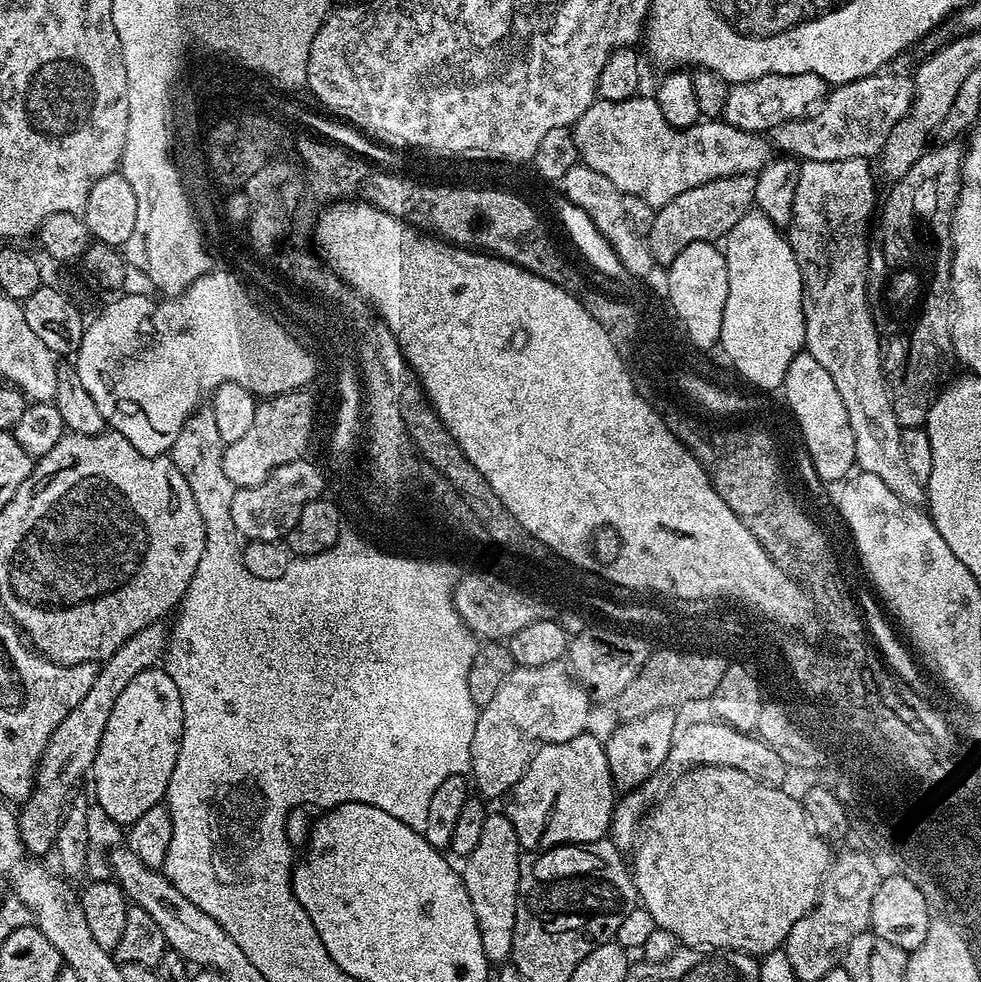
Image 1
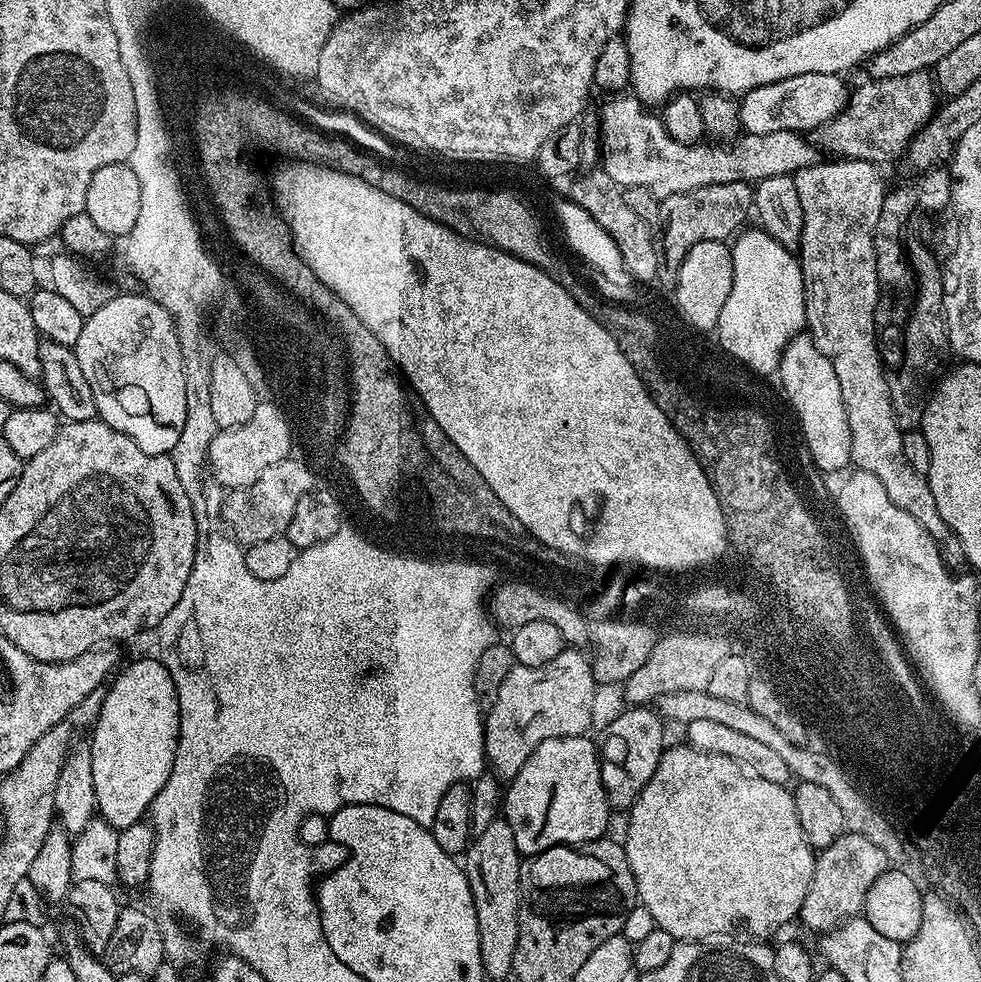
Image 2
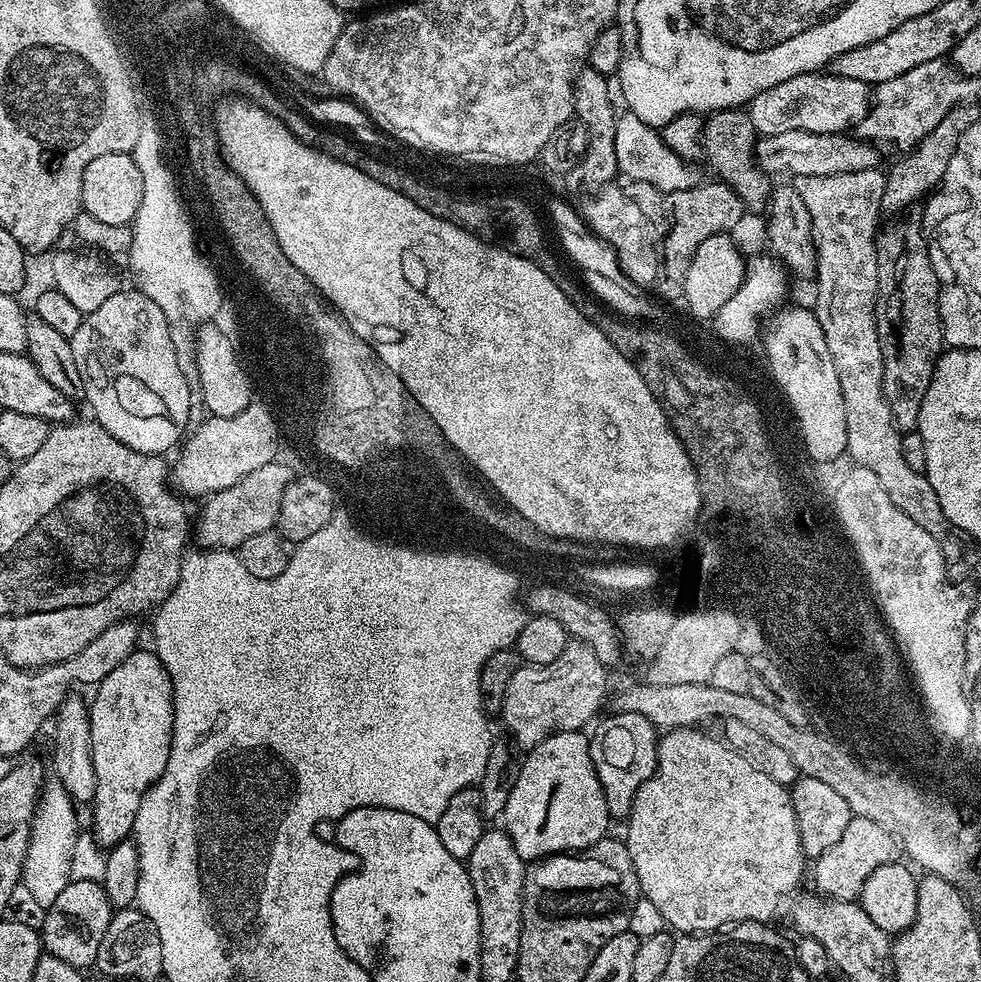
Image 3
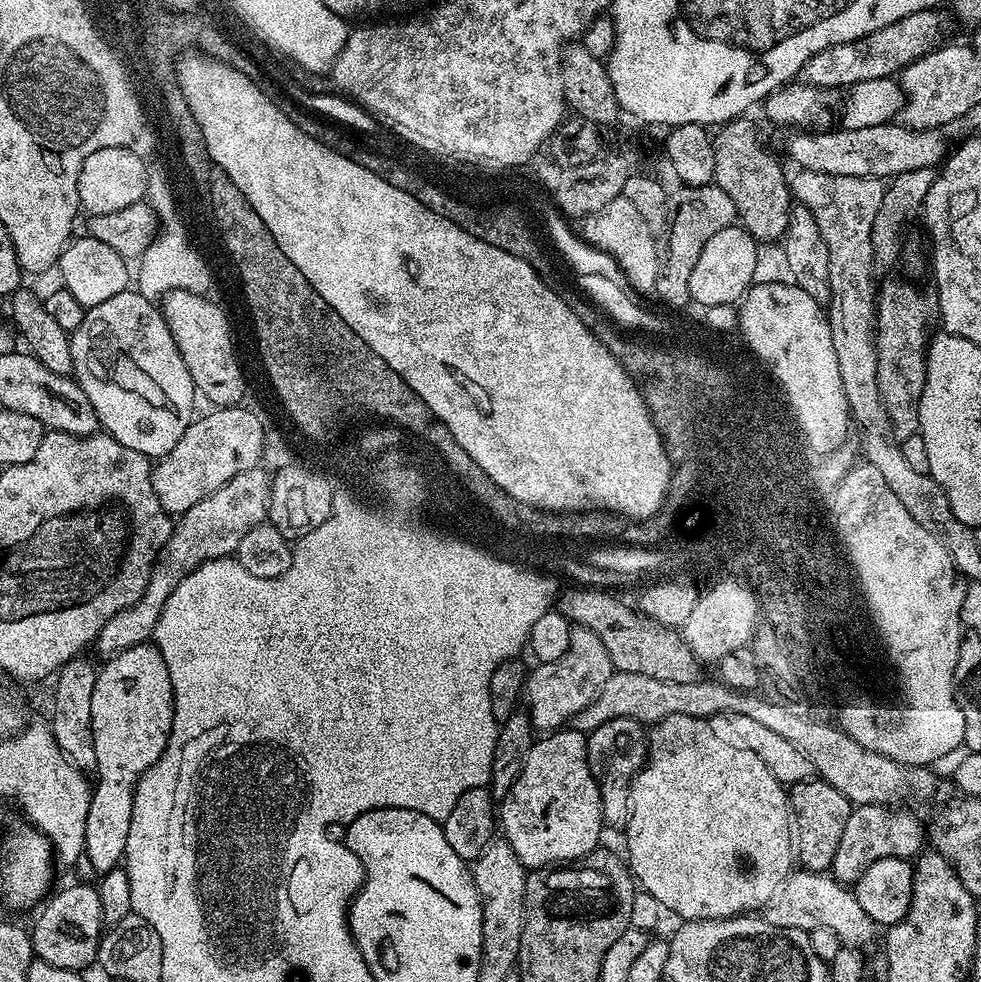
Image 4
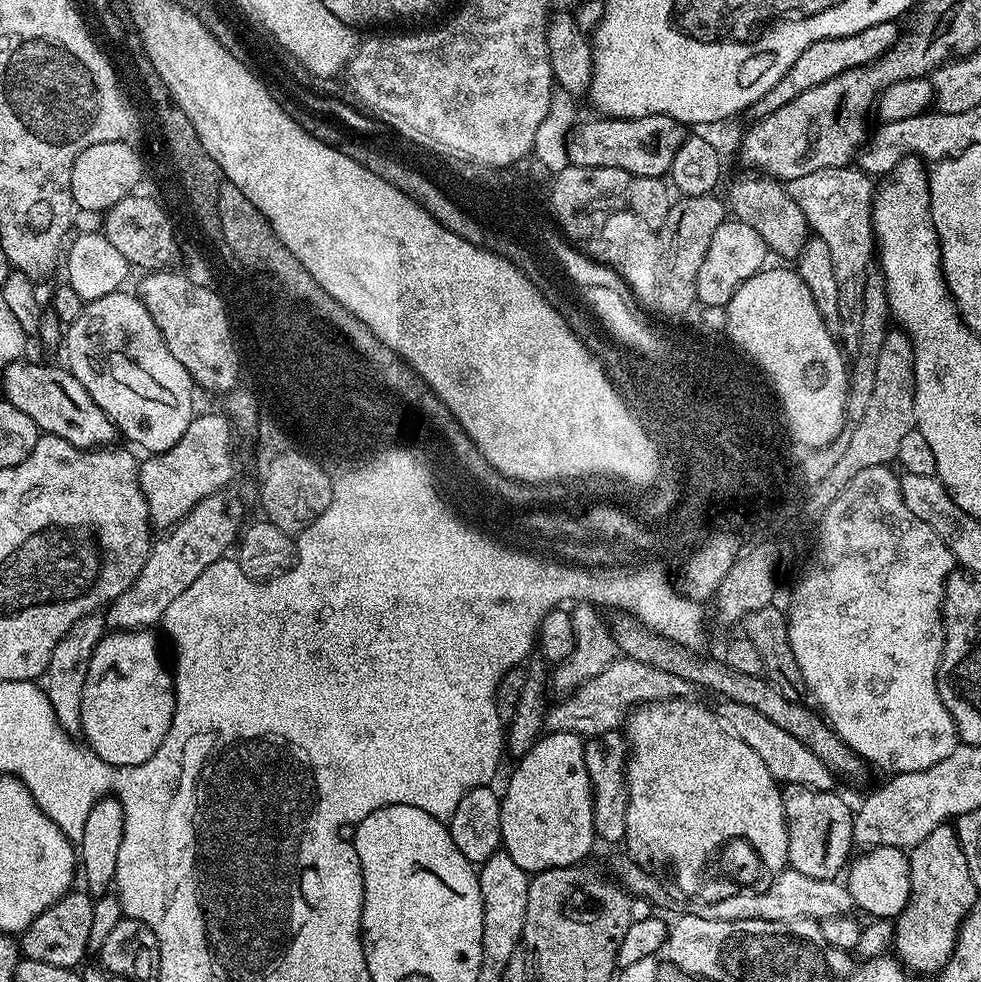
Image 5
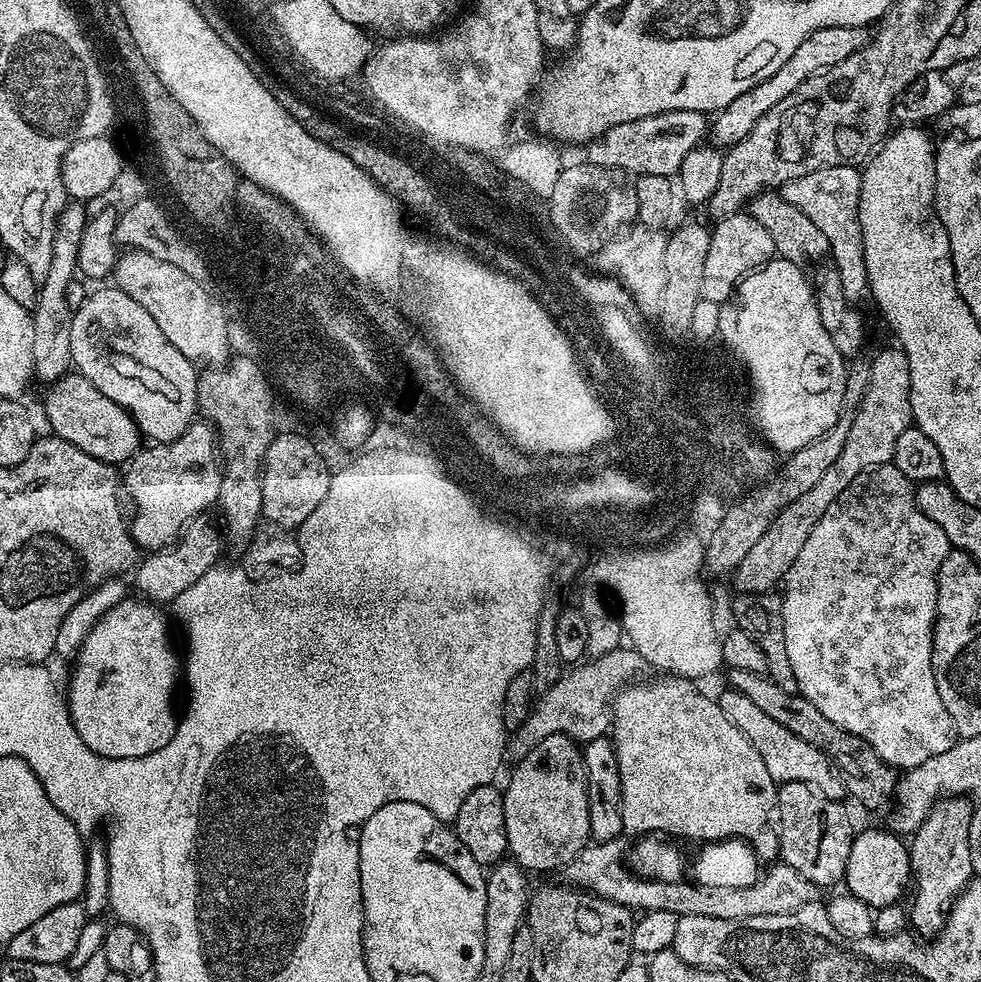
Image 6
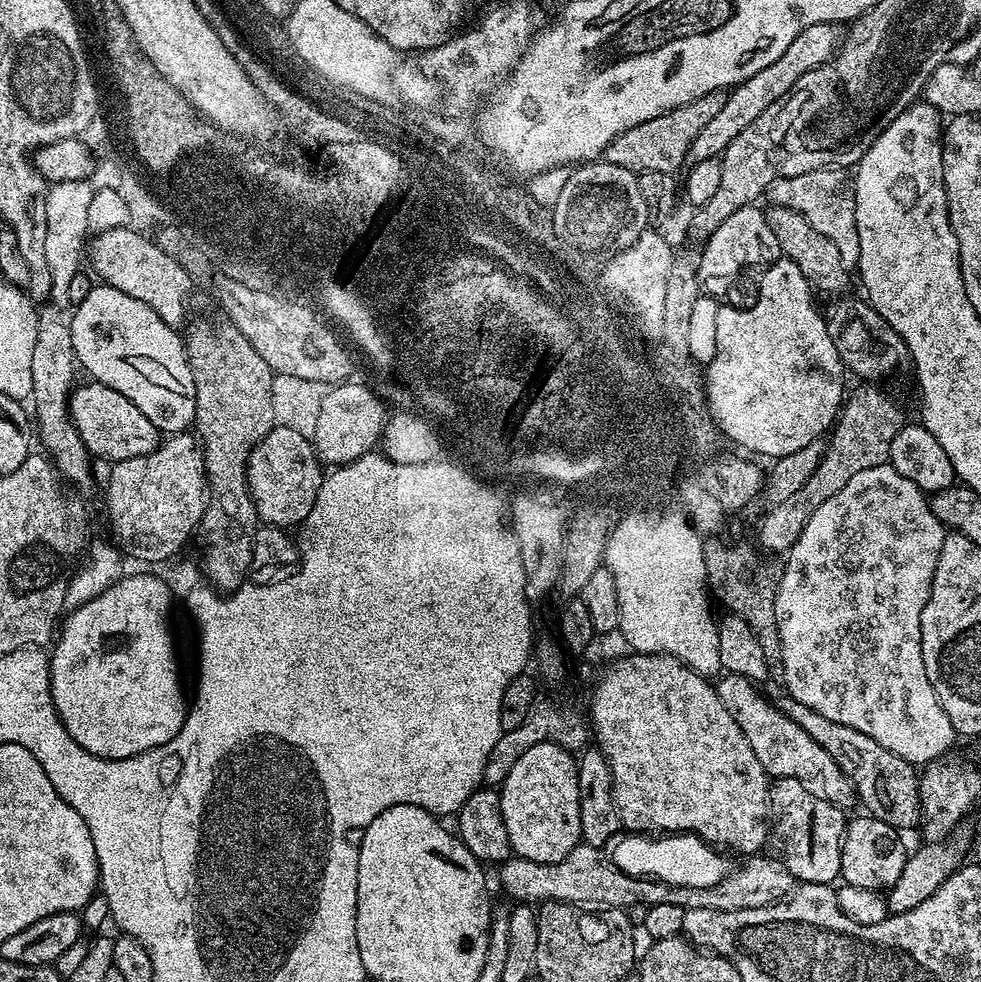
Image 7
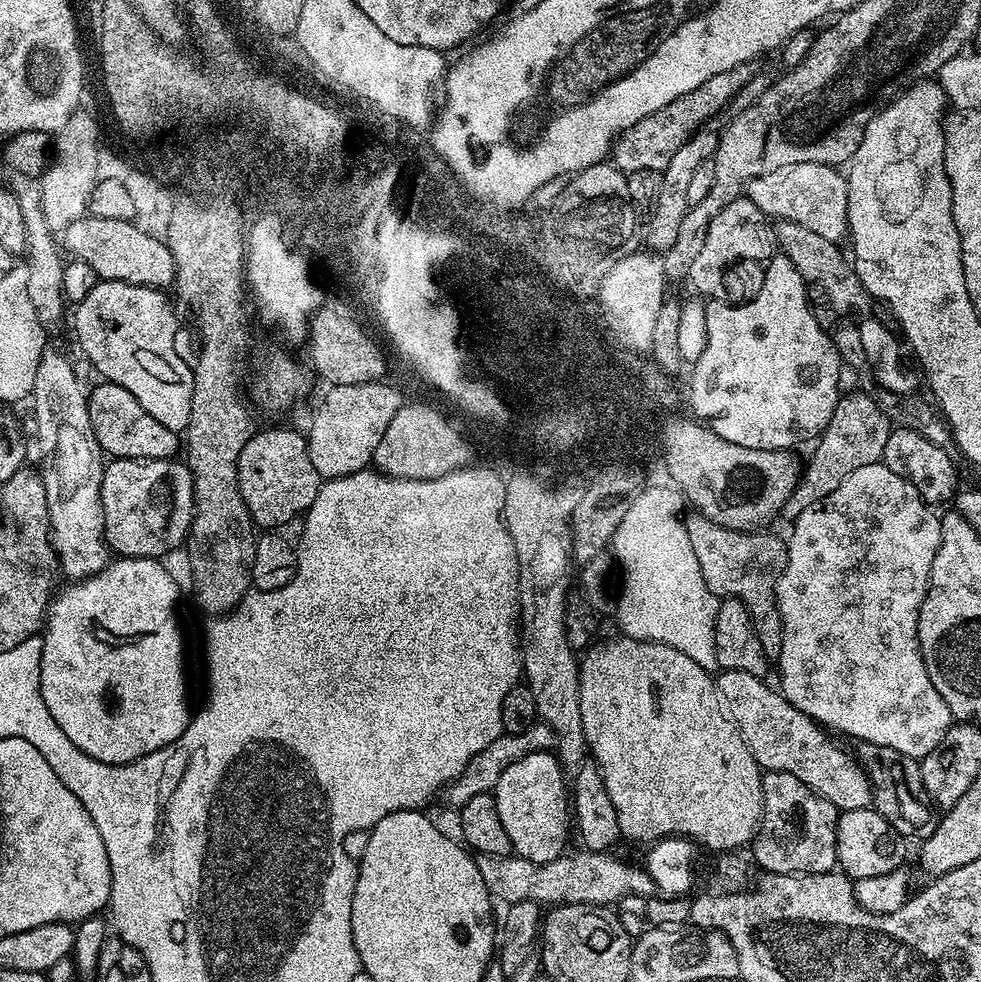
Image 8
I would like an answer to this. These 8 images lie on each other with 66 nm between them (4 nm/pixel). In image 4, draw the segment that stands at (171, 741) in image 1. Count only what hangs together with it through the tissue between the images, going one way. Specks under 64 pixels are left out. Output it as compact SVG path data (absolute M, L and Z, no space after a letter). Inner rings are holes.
M155 643L130 646L116 656L105 659L104 665L99 665L94 682L91 699L90 722L93 726L94 751L97 755L95 775L100 775L100 781L95 781L92 793L92 808L86 814L84 823L84 851L90 866L96 874L103 874L121 867L126 850L126 838L130 834L130 818L132 817L132 795L140 775L150 766L158 762L158 758L166 750L168 735L172 729L174 718L174 701L172 698L172 683L170 670L156 649Z

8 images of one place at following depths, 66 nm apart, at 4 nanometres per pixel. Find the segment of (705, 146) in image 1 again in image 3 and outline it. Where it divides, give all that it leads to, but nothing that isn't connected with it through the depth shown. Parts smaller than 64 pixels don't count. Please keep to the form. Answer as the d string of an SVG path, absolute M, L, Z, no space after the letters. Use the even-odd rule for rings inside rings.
M624 110L616 117L614 130L614 154L618 158L618 172L621 177L638 182L650 182L664 193L695 188L698 183L696 172L689 161L666 146L663 135L657 129L642 122L634 113ZM786 130L786 134L760 136L755 146L755 161L772 178L777 176L813 176L814 174L850 174L877 167L877 145L852 134L814 134L806 130Z

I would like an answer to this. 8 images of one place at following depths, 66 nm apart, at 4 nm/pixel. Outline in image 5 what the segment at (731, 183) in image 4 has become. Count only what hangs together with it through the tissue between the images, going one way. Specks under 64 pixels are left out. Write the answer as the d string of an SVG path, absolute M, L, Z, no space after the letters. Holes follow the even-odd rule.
M750 174L738 177L728 190L726 204L731 215L757 230L774 256L797 259L810 237L808 219L802 214L801 207L790 198L787 187L779 179L763 174Z

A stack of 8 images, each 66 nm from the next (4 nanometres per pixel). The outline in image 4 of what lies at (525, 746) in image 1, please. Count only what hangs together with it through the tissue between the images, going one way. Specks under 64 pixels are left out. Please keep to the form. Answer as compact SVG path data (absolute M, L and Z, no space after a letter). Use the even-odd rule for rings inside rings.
M573 627L570 638L570 650L558 658L558 662L549 664L536 664L527 673L526 687L522 696L528 705L526 711L532 720L533 729L547 734L553 730L560 730L577 716L606 686L608 679L612 677L613 667L610 656L606 654L606 648L589 628Z

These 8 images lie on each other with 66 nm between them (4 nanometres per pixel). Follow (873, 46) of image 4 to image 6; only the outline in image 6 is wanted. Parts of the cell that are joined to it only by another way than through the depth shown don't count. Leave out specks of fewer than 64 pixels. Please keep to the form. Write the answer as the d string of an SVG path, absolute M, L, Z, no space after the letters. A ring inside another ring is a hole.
M864 25L862 27L823 27L808 35L770 78L746 90L746 94L738 94L738 98L734 98L730 106L721 108L715 113L710 124L711 143L721 150L727 150L732 145L742 142L742 138L746 138L750 130L754 130L754 126L758 126L758 122L766 118L766 114L770 114L770 110L774 110L778 102L782 102L782 98L790 98L790 94L794 94L794 90L802 82L808 81L810 77L827 68L834 67L838 62L845 61L850 54L864 48L871 40L871 33L871 29Z

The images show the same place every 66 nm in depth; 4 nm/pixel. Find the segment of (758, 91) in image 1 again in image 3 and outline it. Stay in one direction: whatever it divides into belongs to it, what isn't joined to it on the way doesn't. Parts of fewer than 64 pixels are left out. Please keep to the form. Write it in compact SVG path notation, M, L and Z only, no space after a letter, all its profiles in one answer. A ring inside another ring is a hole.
M819 71L803 72L755 96L746 111L753 120L756 133L760 136L773 136L786 134L786 130L806 130L814 134L844 134L859 124L872 106L873 89L857 79L833 74L820 75L824 74Z

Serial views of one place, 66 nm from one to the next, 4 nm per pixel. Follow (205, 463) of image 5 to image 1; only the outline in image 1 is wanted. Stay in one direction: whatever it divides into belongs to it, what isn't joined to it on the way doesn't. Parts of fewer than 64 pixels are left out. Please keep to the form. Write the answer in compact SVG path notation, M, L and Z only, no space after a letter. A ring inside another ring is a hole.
M285 392L257 403L254 426L250 426L246 438L238 438L238 442L227 445L222 454L222 470L226 470L226 478L230 478L230 482L234 482L237 488L249 488L266 482L270 473L278 470L280 461L302 454L308 426L314 422L312 398L307 392Z

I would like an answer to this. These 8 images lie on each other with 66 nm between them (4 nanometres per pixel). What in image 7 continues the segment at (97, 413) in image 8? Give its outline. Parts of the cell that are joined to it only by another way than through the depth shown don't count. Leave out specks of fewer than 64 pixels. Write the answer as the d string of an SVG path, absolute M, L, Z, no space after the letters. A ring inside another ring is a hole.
M87 383L73 387L68 397L68 409L82 442L97 461L138 458L150 454L162 443L160 429L146 418L146 414L142 414L142 410L138 410L138 406L134 406L134 402L130 402L130 398L126 398L126 394L118 394L118 390L110 390L110 386L105 384Z

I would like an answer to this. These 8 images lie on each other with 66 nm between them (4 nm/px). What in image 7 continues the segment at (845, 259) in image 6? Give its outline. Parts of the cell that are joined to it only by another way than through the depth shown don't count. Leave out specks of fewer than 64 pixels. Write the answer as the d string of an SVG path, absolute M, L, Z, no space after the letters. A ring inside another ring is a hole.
M815 168L809 172L793 171L791 176L777 175L775 182L766 189L766 200L769 205L797 211L815 230L830 238L841 252L841 260L847 269L852 270L859 265L856 186L845 169Z

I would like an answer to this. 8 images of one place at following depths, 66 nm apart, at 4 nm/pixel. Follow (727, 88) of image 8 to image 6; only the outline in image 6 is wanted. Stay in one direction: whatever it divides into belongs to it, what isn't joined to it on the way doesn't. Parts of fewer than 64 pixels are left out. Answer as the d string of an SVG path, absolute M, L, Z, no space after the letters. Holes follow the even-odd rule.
M674 110L647 116L634 122L622 122L603 136L589 140L586 145L589 165L597 168L613 168L626 172L629 176L659 176L675 177L682 166L682 158L690 154L690 150L701 147L700 140L709 135L710 120L705 113L694 110Z

